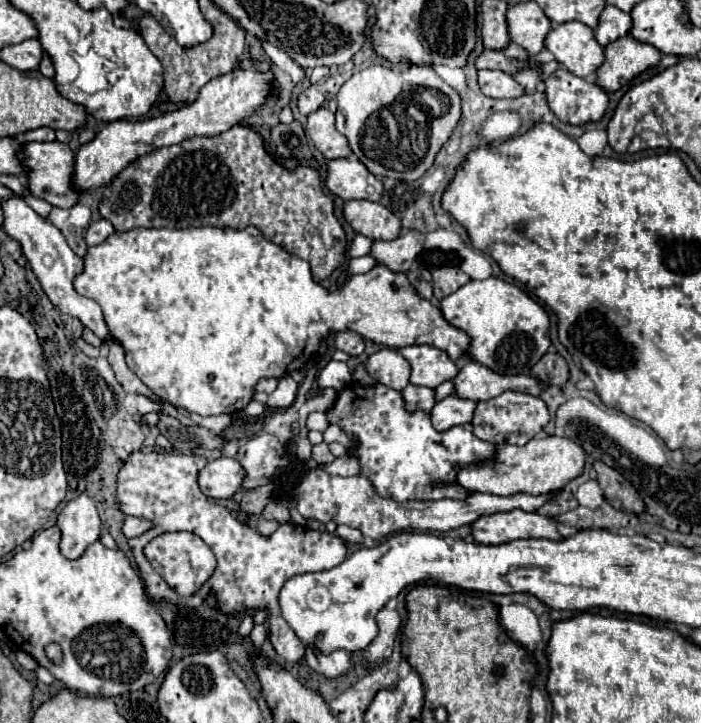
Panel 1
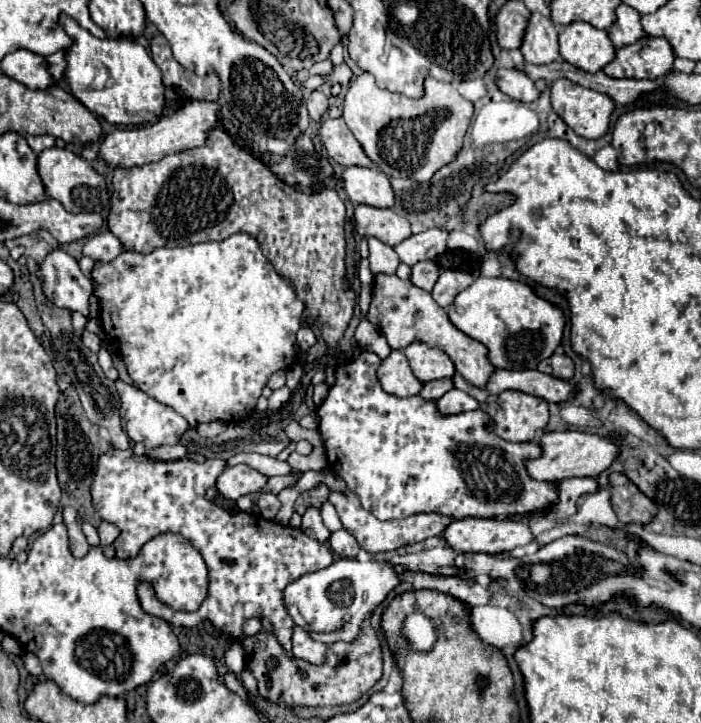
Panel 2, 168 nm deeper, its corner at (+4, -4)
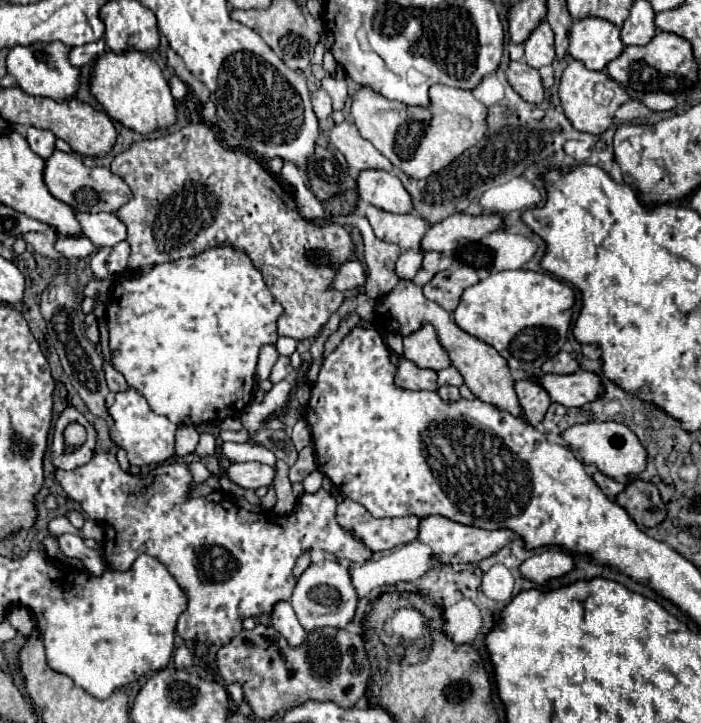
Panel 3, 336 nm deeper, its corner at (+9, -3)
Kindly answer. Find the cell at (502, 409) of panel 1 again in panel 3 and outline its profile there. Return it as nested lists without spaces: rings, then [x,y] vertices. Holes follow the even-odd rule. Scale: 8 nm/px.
[[[526,376],[516,382],[516,394],[522,406],[522,418],[532,426],[540,424],[550,406],[550,396],[544,388],[534,382],[534,376]]]

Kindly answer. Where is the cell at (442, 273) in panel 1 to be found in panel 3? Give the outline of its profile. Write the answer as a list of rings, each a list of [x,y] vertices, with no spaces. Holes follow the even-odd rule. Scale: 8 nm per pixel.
[[[452,266],[444,272],[438,272],[426,286],[424,286],[424,296],[436,304],[440,304],[446,312],[452,312],[458,302],[462,292],[478,282],[478,274],[470,266]]]

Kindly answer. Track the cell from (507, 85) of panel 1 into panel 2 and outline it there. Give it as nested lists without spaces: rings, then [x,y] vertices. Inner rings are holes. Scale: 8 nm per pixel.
[[[515,67],[499,69],[495,83],[511,99],[517,99],[517,101],[523,101],[523,103],[531,103],[539,97],[539,91],[537,91],[535,83],[529,79],[529,75],[521,69],[515,69]]]

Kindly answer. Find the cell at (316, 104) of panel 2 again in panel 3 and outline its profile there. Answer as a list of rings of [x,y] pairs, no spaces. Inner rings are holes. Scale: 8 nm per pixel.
[[[318,88],[318,90],[314,90],[314,92],[310,94],[310,102],[312,102],[314,114],[316,114],[318,120],[324,120],[324,118],[328,118],[328,116],[332,114],[332,102],[330,102],[330,96],[328,96],[322,88]]]

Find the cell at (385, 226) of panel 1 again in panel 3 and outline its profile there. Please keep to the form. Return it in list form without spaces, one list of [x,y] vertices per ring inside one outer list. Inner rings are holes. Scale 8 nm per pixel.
[[[368,206],[364,216],[380,240],[398,244],[402,250],[418,248],[424,232],[428,230],[428,222],[416,214],[390,214]]]

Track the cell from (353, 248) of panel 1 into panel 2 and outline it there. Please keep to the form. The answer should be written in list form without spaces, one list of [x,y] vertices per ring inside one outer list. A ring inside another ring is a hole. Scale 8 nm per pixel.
[[[369,237],[369,261],[373,265],[371,272],[374,276],[378,273],[393,275],[399,265],[399,257],[393,247],[381,243],[375,237]]]

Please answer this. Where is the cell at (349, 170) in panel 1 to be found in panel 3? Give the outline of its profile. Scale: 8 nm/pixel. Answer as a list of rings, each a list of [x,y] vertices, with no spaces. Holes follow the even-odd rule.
[[[362,170],[356,178],[358,196],[392,214],[406,214],[412,210],[412,200],[400,180],[384,170]]]

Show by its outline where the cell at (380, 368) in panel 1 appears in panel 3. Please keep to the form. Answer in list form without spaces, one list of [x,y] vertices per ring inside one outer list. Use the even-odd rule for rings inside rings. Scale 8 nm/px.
[[[400,358],[394,384],[406,390],[436,390],[436,372],[420,370],[410,360]]]

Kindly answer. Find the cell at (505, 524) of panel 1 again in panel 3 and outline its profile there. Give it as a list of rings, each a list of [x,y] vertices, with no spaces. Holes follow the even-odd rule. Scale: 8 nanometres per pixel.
[[[444,516],[424,518],[420,522],[420,532],[418,532],[418,540],[428,544],[436,552],[436,558],[440,558],[444,562],[480,562],[480,560],[488,558],[490,554],[498,552],[500,548],[504,548],[512,538],[514,538],[514,532],[508,530],[508,528],[504,528],[504,530],[484,530],[484,528],[466,526],[466,524],[448,520]]]

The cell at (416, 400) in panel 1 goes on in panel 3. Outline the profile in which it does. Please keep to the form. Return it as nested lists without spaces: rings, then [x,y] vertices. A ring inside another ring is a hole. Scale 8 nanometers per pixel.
[[[448,366],[438,372],[438,386],[462,386],[460,372],[454,366]]]

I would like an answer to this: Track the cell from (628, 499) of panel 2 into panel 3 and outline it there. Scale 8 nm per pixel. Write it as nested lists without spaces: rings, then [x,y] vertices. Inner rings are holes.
[[[638,478],[626,484],[626,488],[616,496],[616,502],[642,528],[652,528],[666,516],[666,508],[660,500],[660,494],[656,492],[656,486]]]

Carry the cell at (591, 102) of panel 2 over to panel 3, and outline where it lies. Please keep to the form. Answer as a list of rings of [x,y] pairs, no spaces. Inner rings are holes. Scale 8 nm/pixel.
[[[572,60],[566,70],[562,72],[562,78],[560,78],[560,86],[558,86],[558,96],[560,96],[560,102],[562,102],[562,108],[564,108],[564,114],[566,118],[572,122],[572,126],[580,132],[588,132],[588,134],[602,134],[610,124],[612,124],[612,118],[614,118],[614,112],[620,104],[628,102],[628,94],[624,92],[624,88],[620,84],[616,84],[614,80],[608,80],[604,74],[600,72],[594,72],[594,70],[588,70],[584,68],[584,64],[580,64],[578,60]],[[598,84],[604,84],[606,88],[612,90],[614,98],[608,102],[608,104],[598,104],[594,100],[594,90]]]

